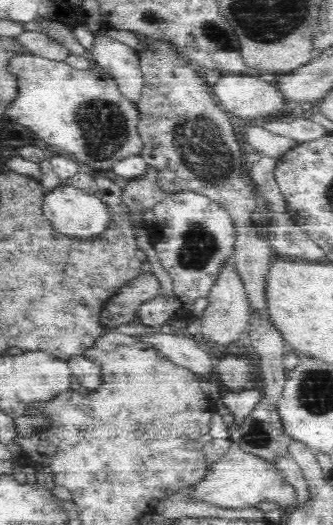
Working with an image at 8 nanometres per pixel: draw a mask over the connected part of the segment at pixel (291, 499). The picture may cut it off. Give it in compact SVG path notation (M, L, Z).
M231 443L229 452L212 464L204 480L190 489L191 495L223 508L247 508L261 502L273 502L277 506L294 507L298 500L295 485L289 484L283 474L273 466L273 462L253 453L245 452L237 443Z

